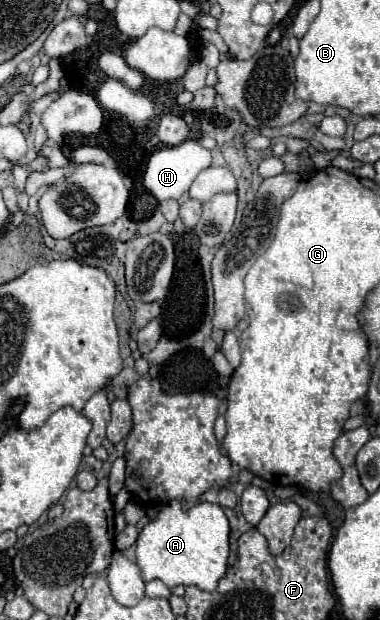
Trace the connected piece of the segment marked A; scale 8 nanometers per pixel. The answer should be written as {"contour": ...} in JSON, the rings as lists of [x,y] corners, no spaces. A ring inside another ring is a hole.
{"contour":[[[178,500],[164,504],[160,514],[150,520],[136,540],[136,564],[142,570],[144,582],[162,580],[166,586],[198,586],[212,592],[218,580],[226,574],[230,556],[230,524],[218,504],[198,502],[184,510]]]}

